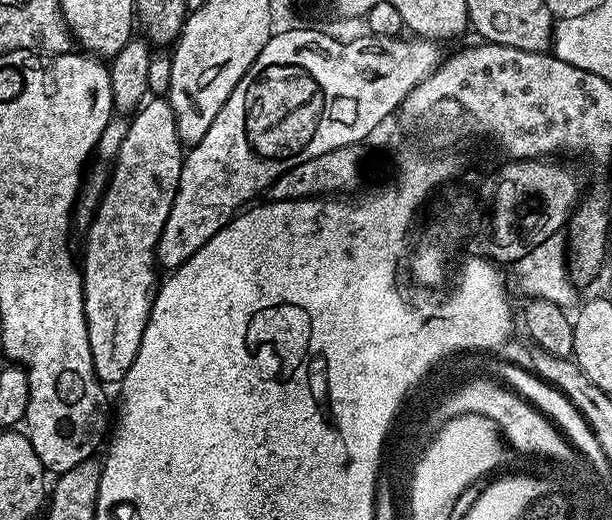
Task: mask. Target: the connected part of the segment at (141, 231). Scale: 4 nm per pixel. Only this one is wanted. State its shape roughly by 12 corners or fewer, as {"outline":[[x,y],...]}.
{"outline":[[167,98],[131,116],[84,243],[101,383],[124,382],[158,290],[182,144]]}

